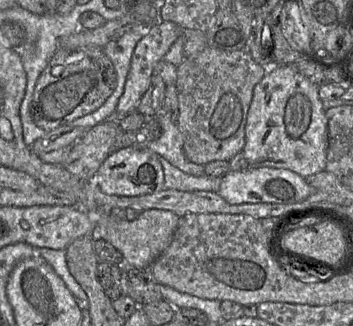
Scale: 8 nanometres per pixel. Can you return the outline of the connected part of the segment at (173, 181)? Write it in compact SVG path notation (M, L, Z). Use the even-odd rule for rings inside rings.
M159 156L159 161L163 168L165 189L218 193L221 177L213 177L206 174L202 176L190 175L173 166L162 156Z

